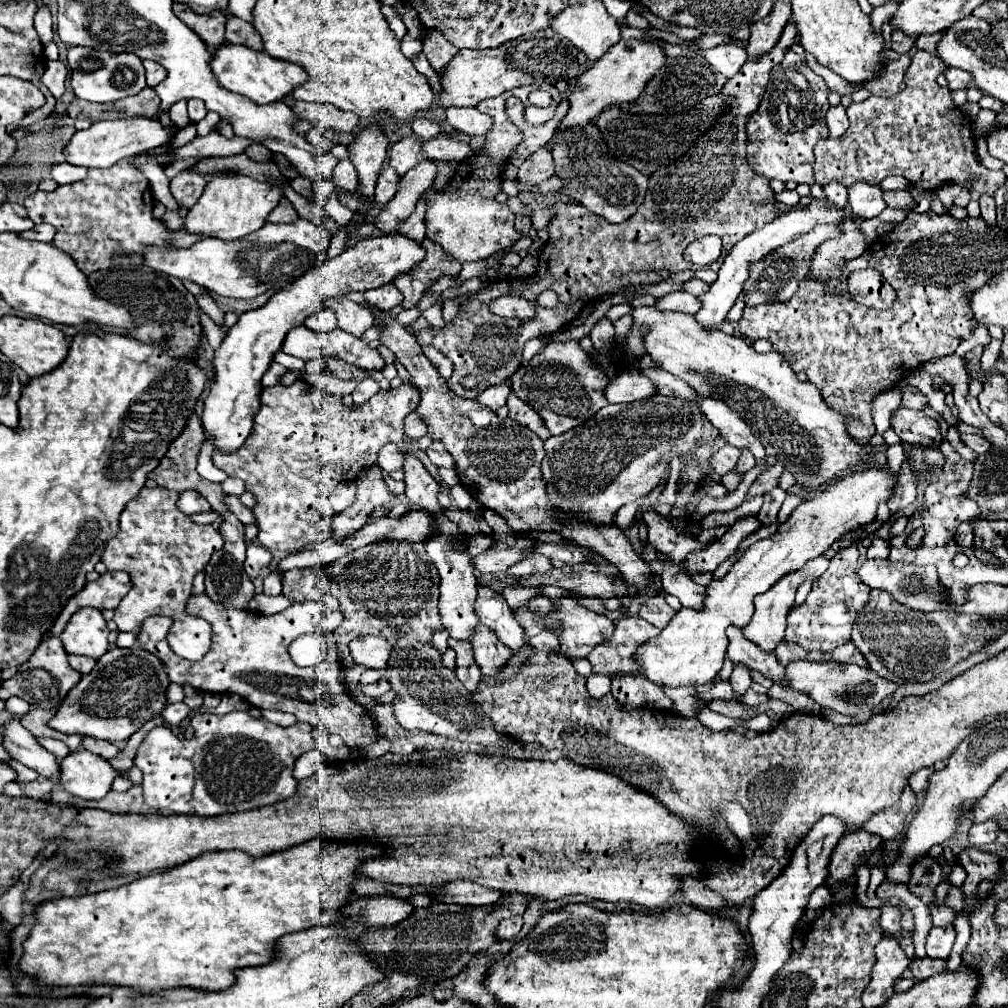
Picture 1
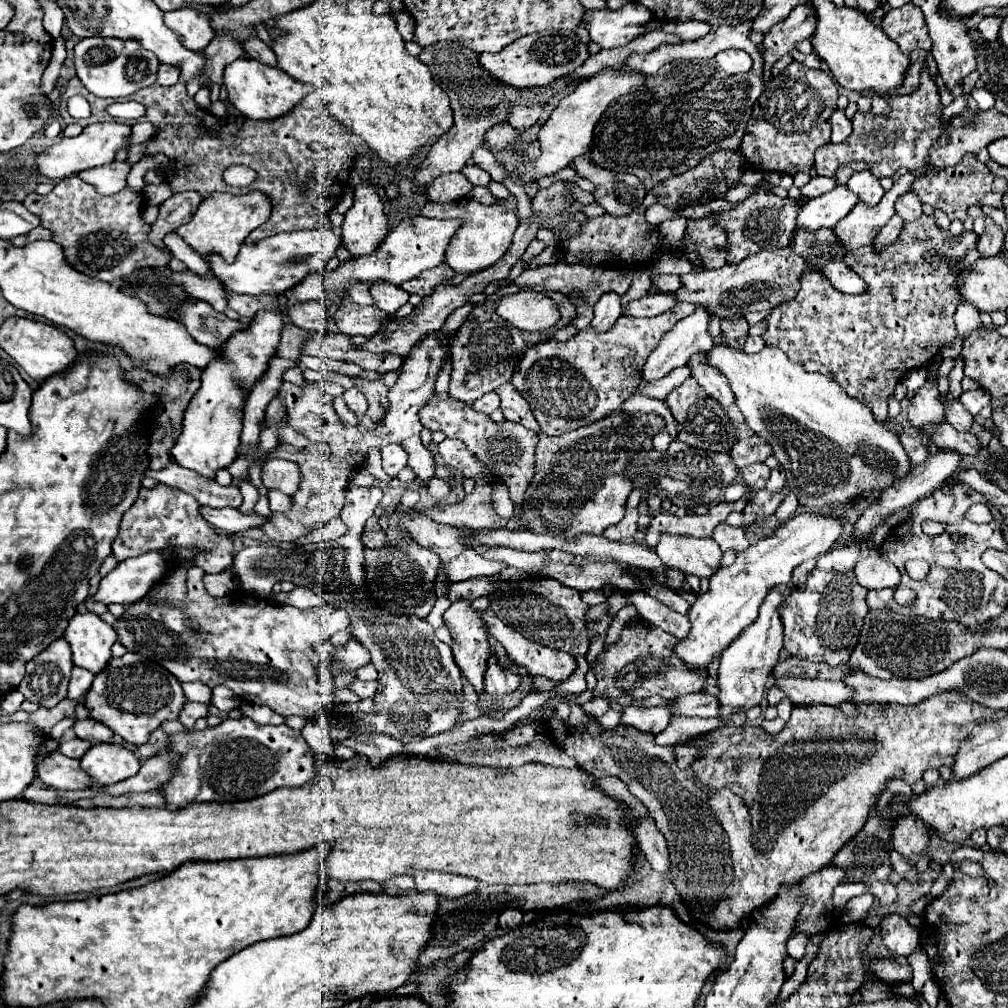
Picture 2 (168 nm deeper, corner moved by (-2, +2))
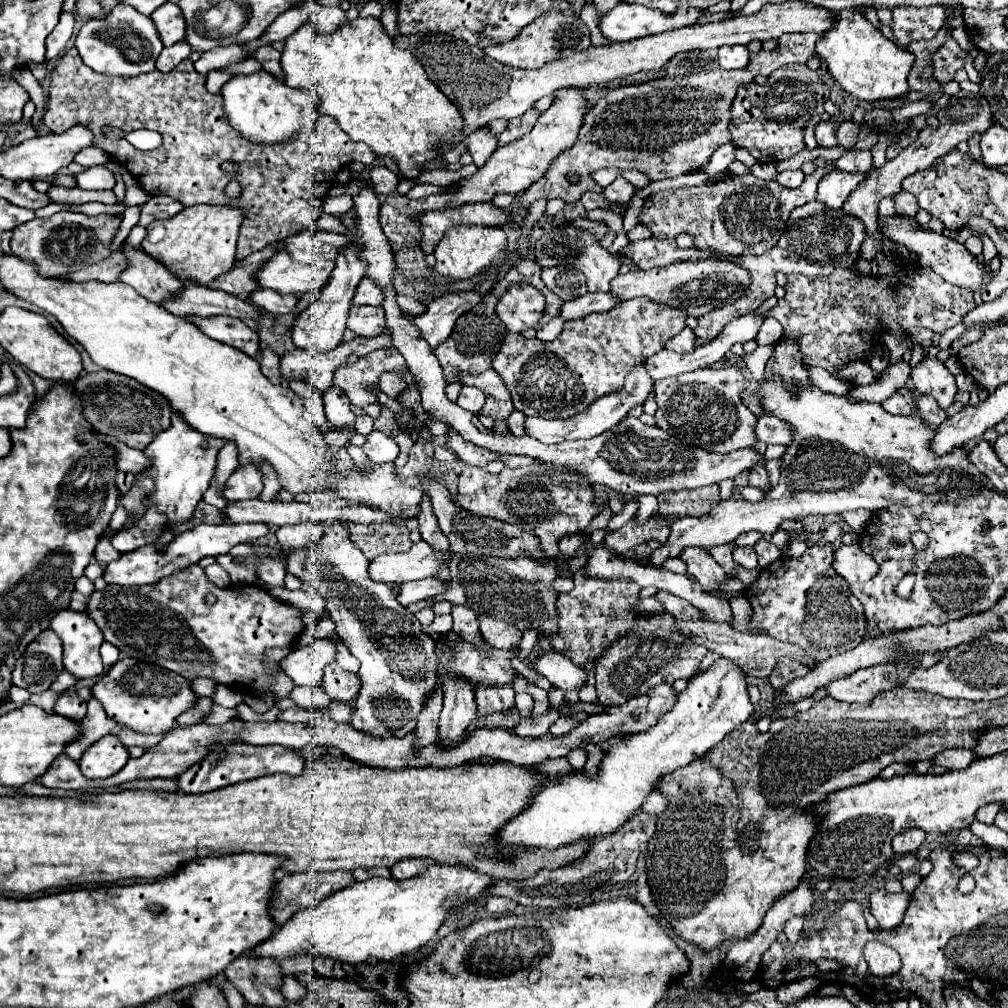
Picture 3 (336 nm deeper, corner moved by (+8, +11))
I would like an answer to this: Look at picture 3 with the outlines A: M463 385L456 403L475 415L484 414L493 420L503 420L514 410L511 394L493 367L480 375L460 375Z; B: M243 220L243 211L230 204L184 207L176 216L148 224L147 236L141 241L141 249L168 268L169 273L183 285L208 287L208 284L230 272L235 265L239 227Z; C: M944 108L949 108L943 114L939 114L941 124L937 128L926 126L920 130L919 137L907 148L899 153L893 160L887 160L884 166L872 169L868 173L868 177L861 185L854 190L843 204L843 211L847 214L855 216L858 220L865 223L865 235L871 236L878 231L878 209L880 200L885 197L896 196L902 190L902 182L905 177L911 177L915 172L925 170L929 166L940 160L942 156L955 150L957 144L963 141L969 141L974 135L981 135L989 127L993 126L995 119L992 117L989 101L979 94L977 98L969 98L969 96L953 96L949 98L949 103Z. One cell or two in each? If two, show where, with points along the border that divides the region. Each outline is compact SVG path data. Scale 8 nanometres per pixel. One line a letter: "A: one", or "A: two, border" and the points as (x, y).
A: two, border (463, 385), (478, 387), (483, 392), (485, 400), (478, 413)
B: one
C: one

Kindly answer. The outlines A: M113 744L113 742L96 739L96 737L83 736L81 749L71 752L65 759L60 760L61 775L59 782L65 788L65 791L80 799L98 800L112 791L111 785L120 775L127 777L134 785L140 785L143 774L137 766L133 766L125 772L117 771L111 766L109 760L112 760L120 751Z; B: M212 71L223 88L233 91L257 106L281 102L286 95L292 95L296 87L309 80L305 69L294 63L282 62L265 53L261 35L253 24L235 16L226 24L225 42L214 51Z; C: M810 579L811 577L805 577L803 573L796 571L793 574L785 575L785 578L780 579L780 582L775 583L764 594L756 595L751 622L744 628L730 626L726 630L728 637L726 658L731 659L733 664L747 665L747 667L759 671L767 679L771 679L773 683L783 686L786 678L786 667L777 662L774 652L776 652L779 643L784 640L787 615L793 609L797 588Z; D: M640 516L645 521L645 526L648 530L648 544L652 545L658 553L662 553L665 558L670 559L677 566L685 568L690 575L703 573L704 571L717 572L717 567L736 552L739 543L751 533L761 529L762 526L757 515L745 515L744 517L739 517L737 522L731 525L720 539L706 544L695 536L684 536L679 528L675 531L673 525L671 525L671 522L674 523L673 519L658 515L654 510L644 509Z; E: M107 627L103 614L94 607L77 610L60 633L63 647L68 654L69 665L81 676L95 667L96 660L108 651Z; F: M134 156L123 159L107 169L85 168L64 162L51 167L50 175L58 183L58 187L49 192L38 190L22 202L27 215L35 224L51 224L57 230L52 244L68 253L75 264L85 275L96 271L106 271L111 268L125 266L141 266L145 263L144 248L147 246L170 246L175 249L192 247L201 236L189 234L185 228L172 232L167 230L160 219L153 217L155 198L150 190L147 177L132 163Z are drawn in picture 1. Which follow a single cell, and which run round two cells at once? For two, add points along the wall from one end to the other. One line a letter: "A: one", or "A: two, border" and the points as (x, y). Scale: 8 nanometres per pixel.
A: two, border (81, 748), (88, 749), (108, 760)
B: two, border (225, 42), (248, 46), (255, 50), (263, 50)
C: two, border (742, 628), (741, 633), (748, 640), (754, 642), (766, 653), (773, 654)
D: two, border (706, 544), (702, 549), (691, 553), (679, 565)
E: two, border (68, 655), (84, 655), (95, 660)
F: two, border (88, 168), (84, 177), (80, 180), (59, 185)

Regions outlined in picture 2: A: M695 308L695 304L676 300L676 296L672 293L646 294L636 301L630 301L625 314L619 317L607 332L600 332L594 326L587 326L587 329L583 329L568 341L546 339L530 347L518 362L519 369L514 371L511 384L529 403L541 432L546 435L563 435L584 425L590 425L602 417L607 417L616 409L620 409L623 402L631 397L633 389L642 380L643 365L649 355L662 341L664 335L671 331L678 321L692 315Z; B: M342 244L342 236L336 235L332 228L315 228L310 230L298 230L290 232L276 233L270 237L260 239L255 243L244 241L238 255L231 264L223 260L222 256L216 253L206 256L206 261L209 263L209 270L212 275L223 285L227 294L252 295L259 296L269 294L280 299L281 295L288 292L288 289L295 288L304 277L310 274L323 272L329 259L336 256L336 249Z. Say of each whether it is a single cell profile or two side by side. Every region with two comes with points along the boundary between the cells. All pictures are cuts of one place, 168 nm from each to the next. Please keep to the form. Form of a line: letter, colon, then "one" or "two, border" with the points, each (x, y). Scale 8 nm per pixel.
A: two, border (679, 302), (673, 307), (650, 317), (624, 315)
B: one

